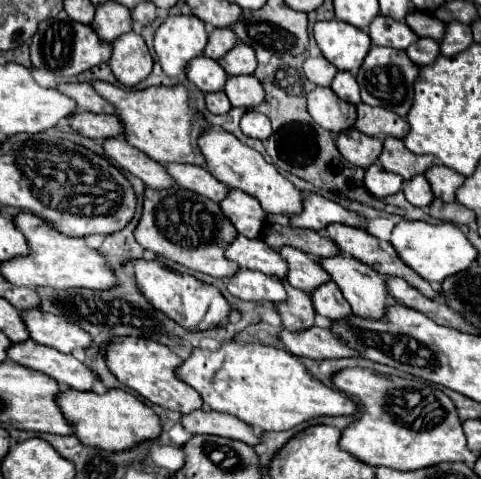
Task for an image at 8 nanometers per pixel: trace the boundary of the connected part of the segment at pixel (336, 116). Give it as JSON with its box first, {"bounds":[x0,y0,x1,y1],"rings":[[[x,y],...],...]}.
{"bounds":[308,87,356,133],"rings":[[[316,87],[308,97],[308,113],[318,125],[334,133],[348,131],[356,123],[356,107],[340,101],[332,89]]]}

